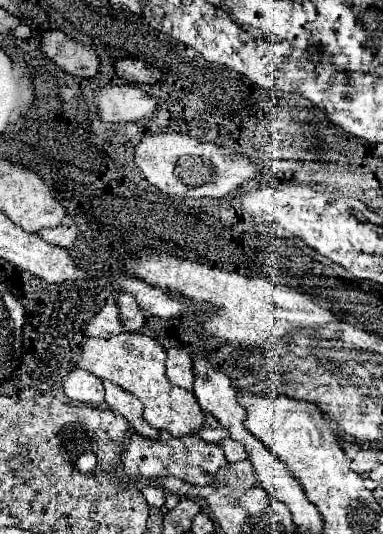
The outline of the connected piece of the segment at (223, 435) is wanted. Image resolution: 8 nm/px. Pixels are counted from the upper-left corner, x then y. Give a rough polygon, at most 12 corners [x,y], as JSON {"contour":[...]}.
{"contour":[[206,413],[206,429],[198,435],[204,441],[220,443],[230,433]]}

